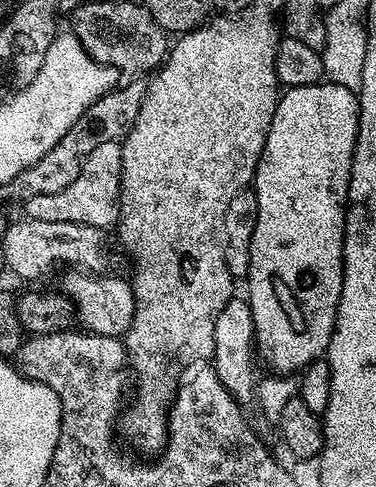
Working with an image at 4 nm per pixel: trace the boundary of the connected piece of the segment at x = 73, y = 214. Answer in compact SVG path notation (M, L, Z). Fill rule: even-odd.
M121 142L102 143L95 151L90 151L78 179L54 195L37 195L23 202L27 216L31 219L46 219L46 223L82 223L101 231L115 226L122 213L120 204L120 172L122 171Z

